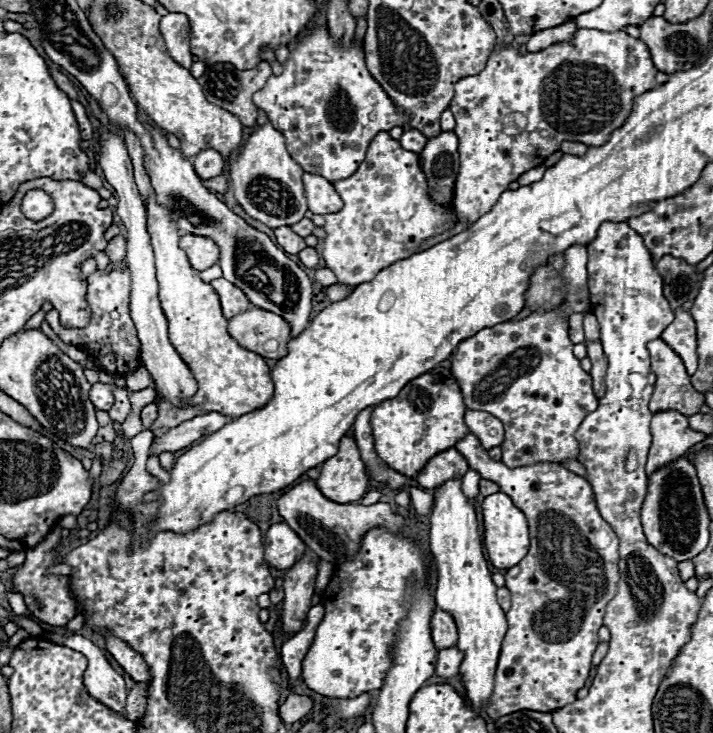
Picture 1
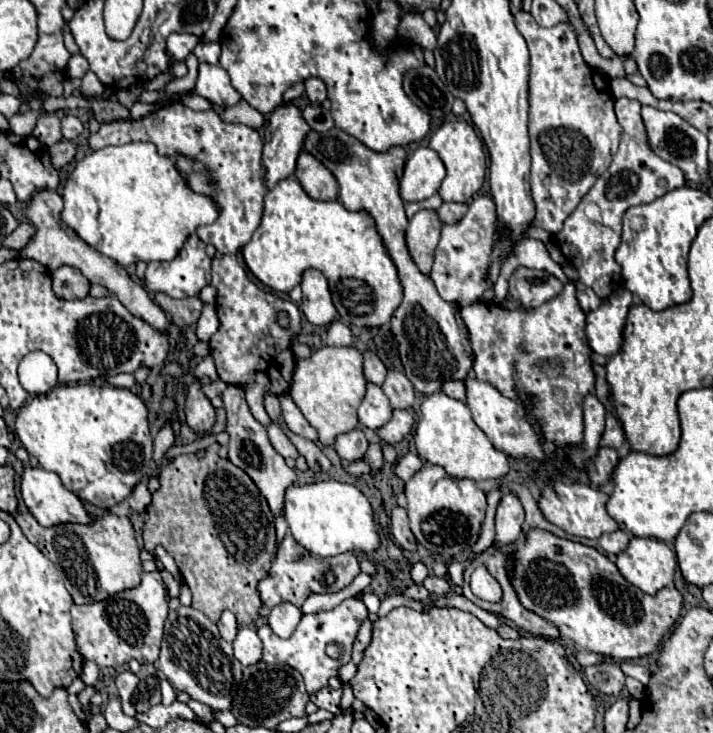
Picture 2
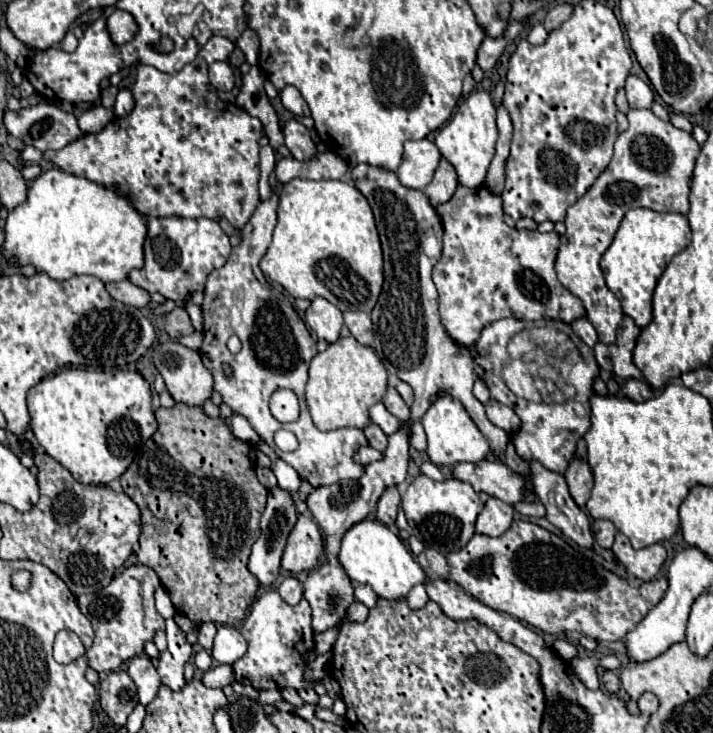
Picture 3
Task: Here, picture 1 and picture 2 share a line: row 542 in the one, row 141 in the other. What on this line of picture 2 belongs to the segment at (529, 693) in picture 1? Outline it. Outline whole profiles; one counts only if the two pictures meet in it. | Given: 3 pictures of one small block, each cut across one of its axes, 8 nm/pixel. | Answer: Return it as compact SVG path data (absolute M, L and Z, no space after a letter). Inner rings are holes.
M520 10L514 18L516 28L530 48L530 188L536 206L536 214L530 224L550 234L558 234L568 214L572 214L582 196L610 166L612 146L618 144L622 126L614 114L614 98L608 86L610 80L584 62L572 22L560 22L552 28L544 28L538 26L524 10ZM550 184L560 184L568 190L566 208L558 208L550 202Z

